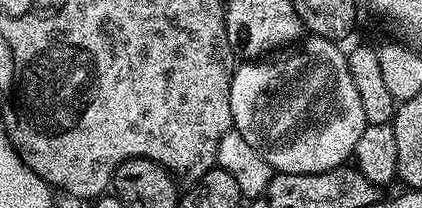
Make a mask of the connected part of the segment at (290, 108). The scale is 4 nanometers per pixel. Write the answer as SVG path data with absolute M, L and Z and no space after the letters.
M305 36L295 47L287 50L288 57L280 57L284 55L272 55L267 59L248 59L243 63L237 64L232 70L232 82L230 83L230 111L232 112L232 124L250 143L250 147L254 147L254 151L258 151L258 155L262 155L262 159L266 159L266 163L270 163L276 173L321 173L322 171L330 171L331 169L341 168L345 164L344 161L353 156L356 151L356 144L362 135L362 131L369 124L366 115L362 111L362 99L358 99L358 87L354 87L354 79L350 79L350 71L348 70L348 59L345 50L334 41L327 41L325 37Z

